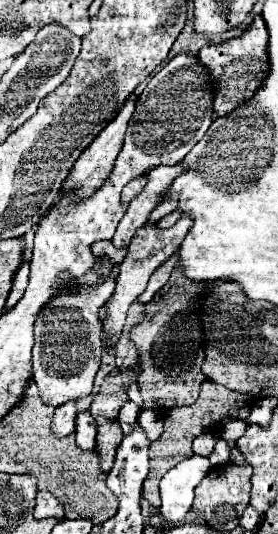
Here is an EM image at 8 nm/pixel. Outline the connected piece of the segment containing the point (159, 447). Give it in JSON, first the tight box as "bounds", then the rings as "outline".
{"bounds":[142,380,254,508],"outline":[[[206,380],[202,384],[202,392],[200,392],[200,398],[188,406],[188,408],[172,408],[166,412],[164,416],[164,434],[158,442],[154,442],[150,446],[150,472],[144,480],[144,488],[142,488],[142,496],[154,506],[158,508],[160,506],[160,490],[158,490],[158,484],[160,484],[160,478],[172,468],[176,466],[178,462],[182,462],[184,458],[190,458],[192,456],[192,440],[204,432],[214,432],[218,434],[220,428],[228,422],[228,420],[236,420],[238,418],[238,410],[240,406],[246,406],[254,402],[254,396],[252,394],[242,394],[242,392],[234,392],[234,390],[228,390],[212,380]]]}

